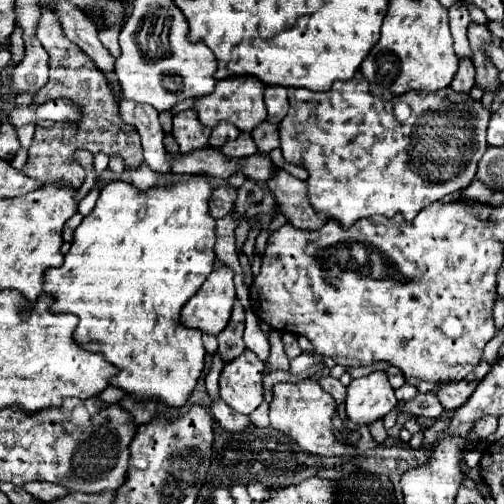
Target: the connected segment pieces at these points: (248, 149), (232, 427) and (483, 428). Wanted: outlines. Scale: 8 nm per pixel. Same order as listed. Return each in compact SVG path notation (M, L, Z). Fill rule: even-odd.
M240 133L238 139L224 143L220 149L226 153L226 157L250 157L252 153L256 153L256 145L250 133Z
M216 401L212 403L212 415L218 421L218 425L228 431L228 433L238 433L238 431L246 431L252 427L252 421L248 415L236 413L232 411L224 401Z
M486 415L482 419L478 419L478 423L474 423L474 435L478 435L480 439L486 439L490 433L496 431L498 419L494 415Z

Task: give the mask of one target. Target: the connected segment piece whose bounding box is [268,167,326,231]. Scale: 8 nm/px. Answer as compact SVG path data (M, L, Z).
M274 167L272 177L268 179L268 189L276 197L278 209L288 217L288 221L298 229L318 229L326 219L318 219L316 211L310 207L306 183L292 177L284 169Z

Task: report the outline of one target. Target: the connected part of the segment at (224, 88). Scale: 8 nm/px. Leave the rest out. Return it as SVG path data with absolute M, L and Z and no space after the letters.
M252 75L226 77L216 83L214 93L204 95L202 99L194 99L194 109L198 111L198 119L202 125L214 127L218 121L228 121L228 123L236 125L240 131L252 131L262 121L266 121L264 89L266 89L266 85Z

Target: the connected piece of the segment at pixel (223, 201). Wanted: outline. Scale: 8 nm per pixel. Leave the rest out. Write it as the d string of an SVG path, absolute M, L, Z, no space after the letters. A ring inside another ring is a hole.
M232 185L216 187L212 197L210 197L210 213L212 213L212 217L220 219L220 217L228 215L230 207L234 207L234 195L238 195L238 193L236 193L236 189Z

